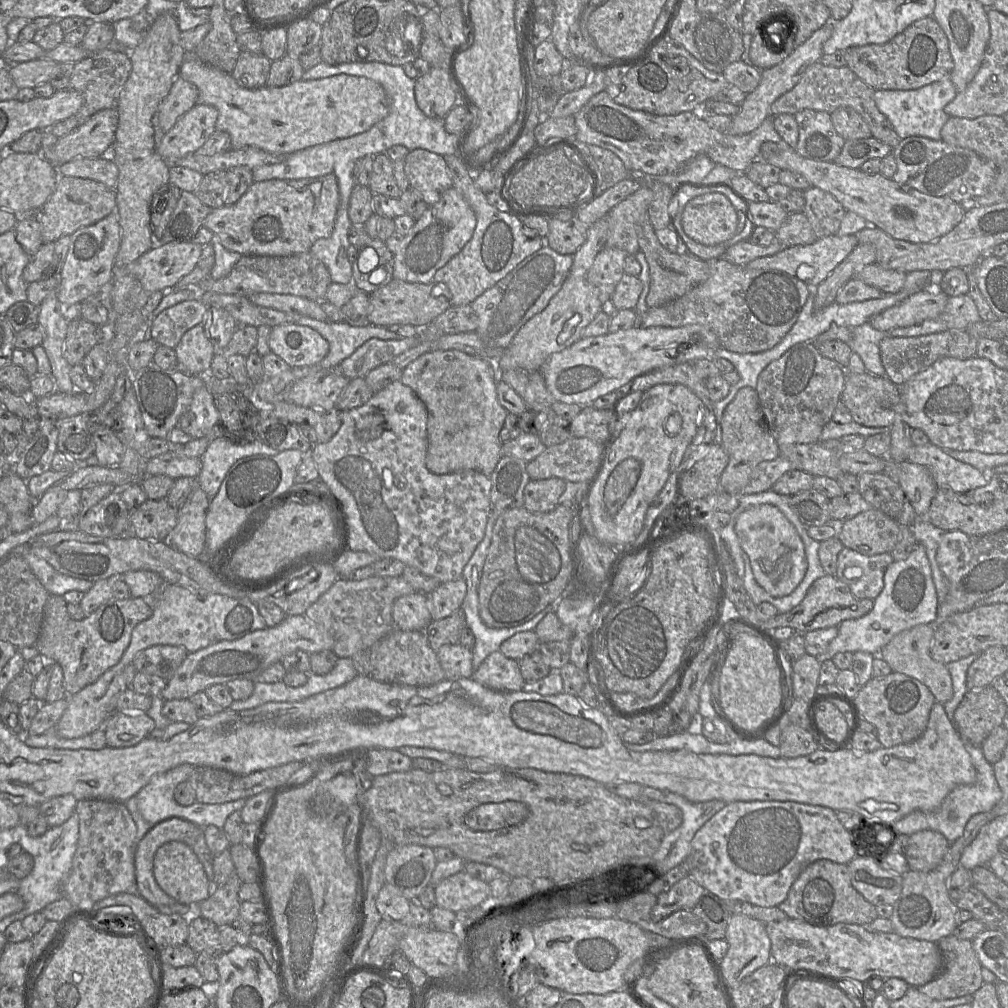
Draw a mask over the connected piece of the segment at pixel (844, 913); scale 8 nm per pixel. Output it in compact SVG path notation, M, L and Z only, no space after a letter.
M817 860L808 865L796 878L786 899L778 905L788 918L814 926L839 923L868 925L879 916L875 905L868 902L851 884L847 865L830 860Z

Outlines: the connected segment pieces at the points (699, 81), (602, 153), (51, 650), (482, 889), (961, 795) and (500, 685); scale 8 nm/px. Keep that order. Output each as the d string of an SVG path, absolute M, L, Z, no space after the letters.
M668 36L654 47L644 62L628 68L619 84L608 84L605 91L614 102L622 106L668 116L682 112L698 112L708 100L714 99L729 86L722 73L706 69L682 45Z
M570 139L582 151L597 176L597 193L602 194L620 181L630 179L630 171L622 160L610 150Z
M50 594L44 606L40 636L35 644L39 654L52 659L63 671L67 695L78 693L94 683L105 671L119 662L129 646L132 631L152 615L147 599L112 598L82 620L73 620L63 596Z
M465 870L443 879L434 892L436 905L455 913L477 907L490 898L489 884Z
M965 744L965 747L977 771L976 781L973 784L960 785L954 788L935 812L914 811L892 823L894 834L910 836L922 830L933 830L941 833L950 843L953 843L963 835L965 827L972 816L990 811L1000 801L1002 791L995 778L992 764L984 758L980 747L971 744Z
M494 651L488 655L472 675L483 686L499 692L523 691L525 680L517 660Z

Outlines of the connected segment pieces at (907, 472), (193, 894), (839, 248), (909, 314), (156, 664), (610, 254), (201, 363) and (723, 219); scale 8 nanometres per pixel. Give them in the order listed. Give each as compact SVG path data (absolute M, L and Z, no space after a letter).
M887 457L883 473L897 482L912 504L917 519L927 519L931 500L938 486L930 472L922 465L898 463Z
M169 841L158 848L153 859L153 874L163 892L188 906L197 906L207 899L214 886L193 850L179 841Z
M855 234L830 235L819 238L811 244L786 247L772 256L756 258L745 266L752 270L775 270L796 277L810 288L816 288L853 251L858 243L858 238Z
M936 288L924 289L875 315L869 323L878 330L888 332L893 328L939 318L949 297L945 292Z
M154 645L139 651L133 658L137 672L143 672L168 681L182 664L188 651L174 645Z
M604 247L586 274L588 282L598 290L603 304L609 304L617 284L625 273L624 263L627 255L623 250Z
M201 324L188 330L174 350L182 366L180 371L195 376L208 374L211 362L217 353Z
M702 194L691 199L681 214L684 232L694 241L714 246L737 233L737 211L722 194Z

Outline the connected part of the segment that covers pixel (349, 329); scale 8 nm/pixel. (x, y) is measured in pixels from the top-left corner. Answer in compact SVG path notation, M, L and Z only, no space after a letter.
M301 316L296 321L299 325L314 329L328 341L328 354L318 363L325 370L334 370L343 360L351 356L358 347L372 338L381 340L403 339L387 327L372 324L355 327L344 321L319 321L306 316Z

